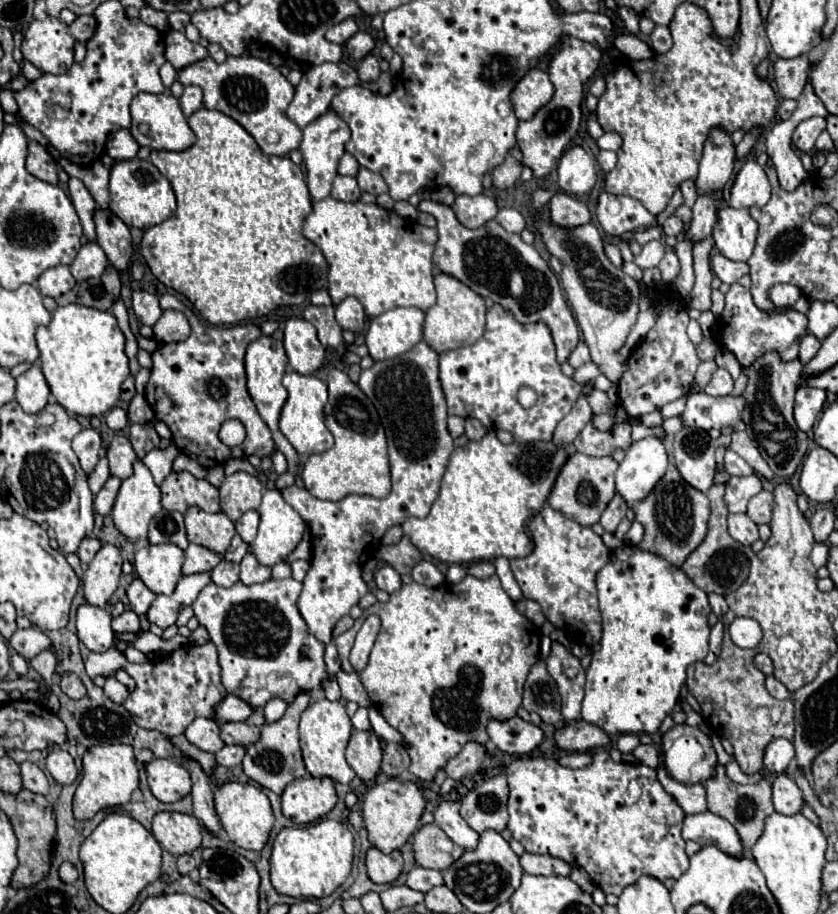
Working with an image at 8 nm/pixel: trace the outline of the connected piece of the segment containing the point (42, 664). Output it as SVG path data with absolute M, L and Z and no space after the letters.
M46 649L32 659L32 667L44 677L46 683L50 683L52 675L54 675L54 667L56 667L56 655L50 649Z

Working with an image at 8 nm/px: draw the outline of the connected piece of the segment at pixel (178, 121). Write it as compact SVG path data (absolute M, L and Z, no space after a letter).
M138 93L132 99L130 113L132 113L130 133L138 145L146 145L150 149L164 149L164 151L184 151L190 145L194 145L194 141L196 141L196 135L190 129L184 113L180 109L180 101L176 97L172 97L172 93L160 93L160 95Z

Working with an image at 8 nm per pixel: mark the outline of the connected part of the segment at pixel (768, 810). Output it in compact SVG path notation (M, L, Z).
M718 765L716 773L704 781L704 789L708 793L708 809L724 819L728 819L734 829L738 831L744 849L748 851L760 837L760 833L764 831L764 819L770 817L774 813L774 805L772 805L772 789L770 783L766 779L754 783L754 785L738 785L734 781L730 781L724 773L724 767Z

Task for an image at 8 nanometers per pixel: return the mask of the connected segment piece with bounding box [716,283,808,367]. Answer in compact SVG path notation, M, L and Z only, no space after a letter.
M734 283L726 293L726 307L716 323L716 329L718 329L716 335L720 337L722 347L734 353L734 357L742 367L748 367L766 351L780 353L792 343L800 343L808 335L808 319L804 313L798 313L794 309L788 309L784 313L764 313L754 305L750 291Z

